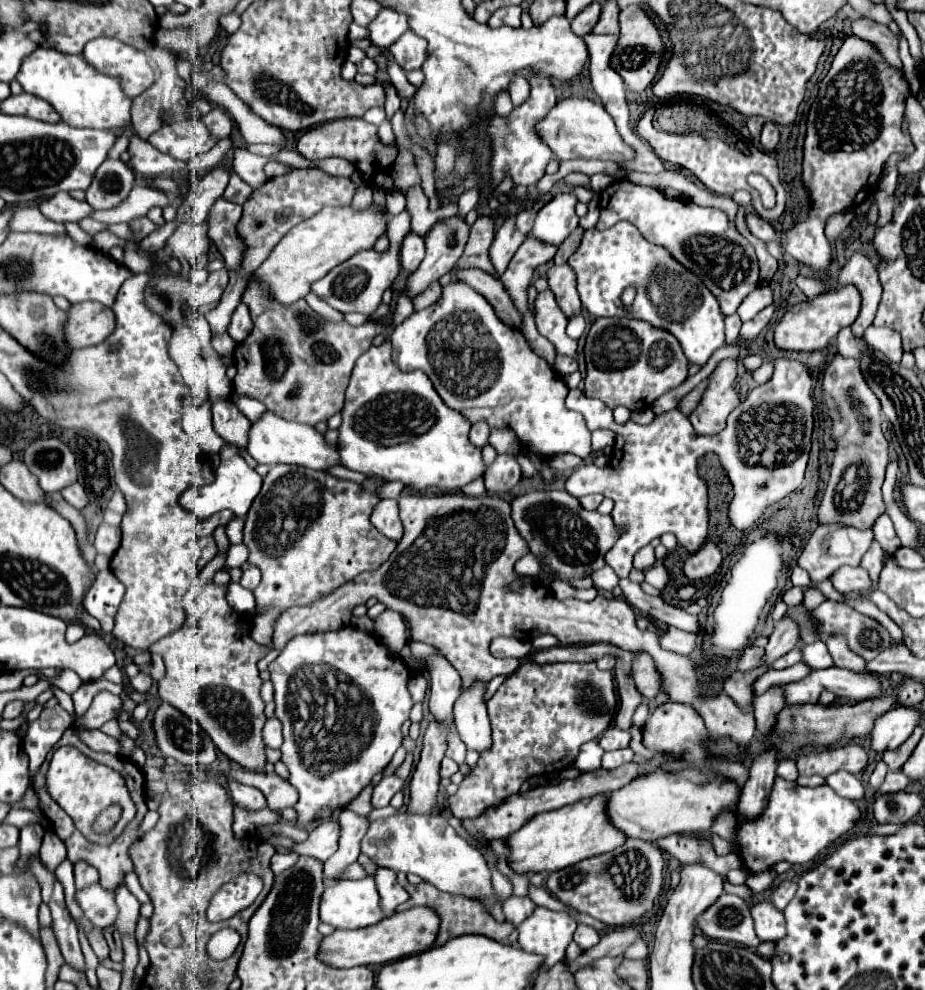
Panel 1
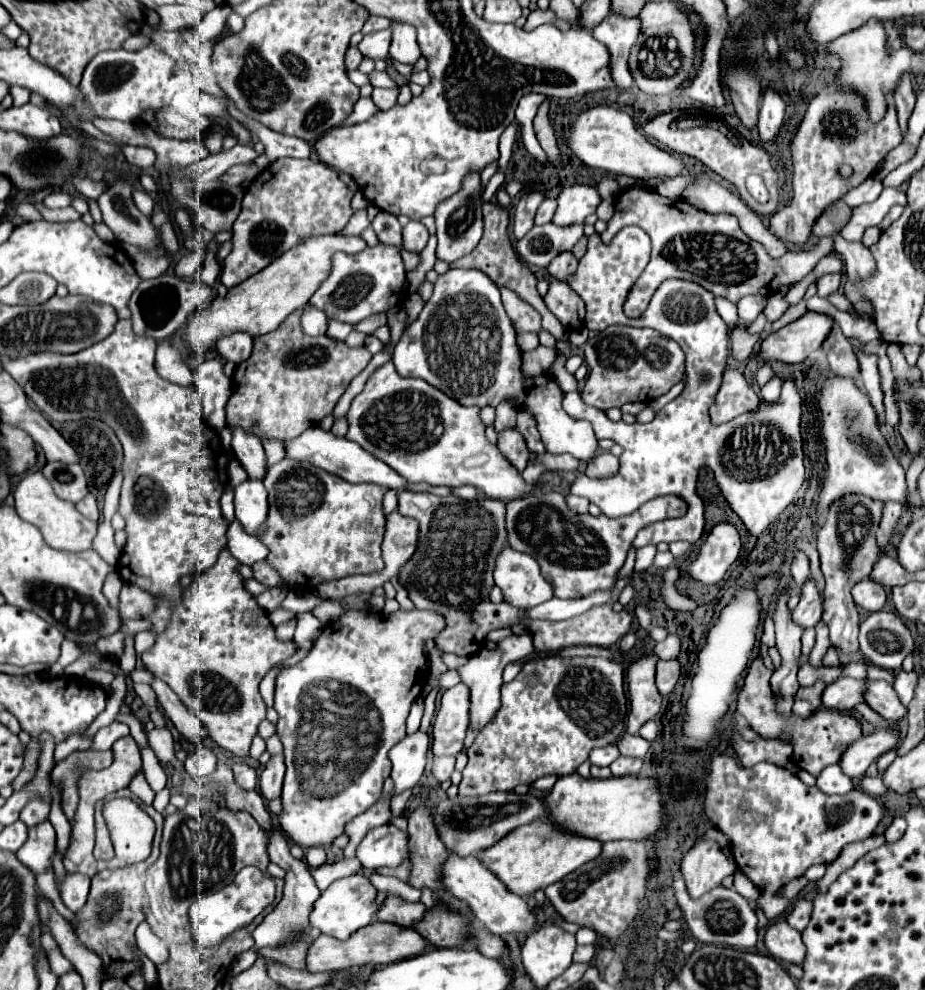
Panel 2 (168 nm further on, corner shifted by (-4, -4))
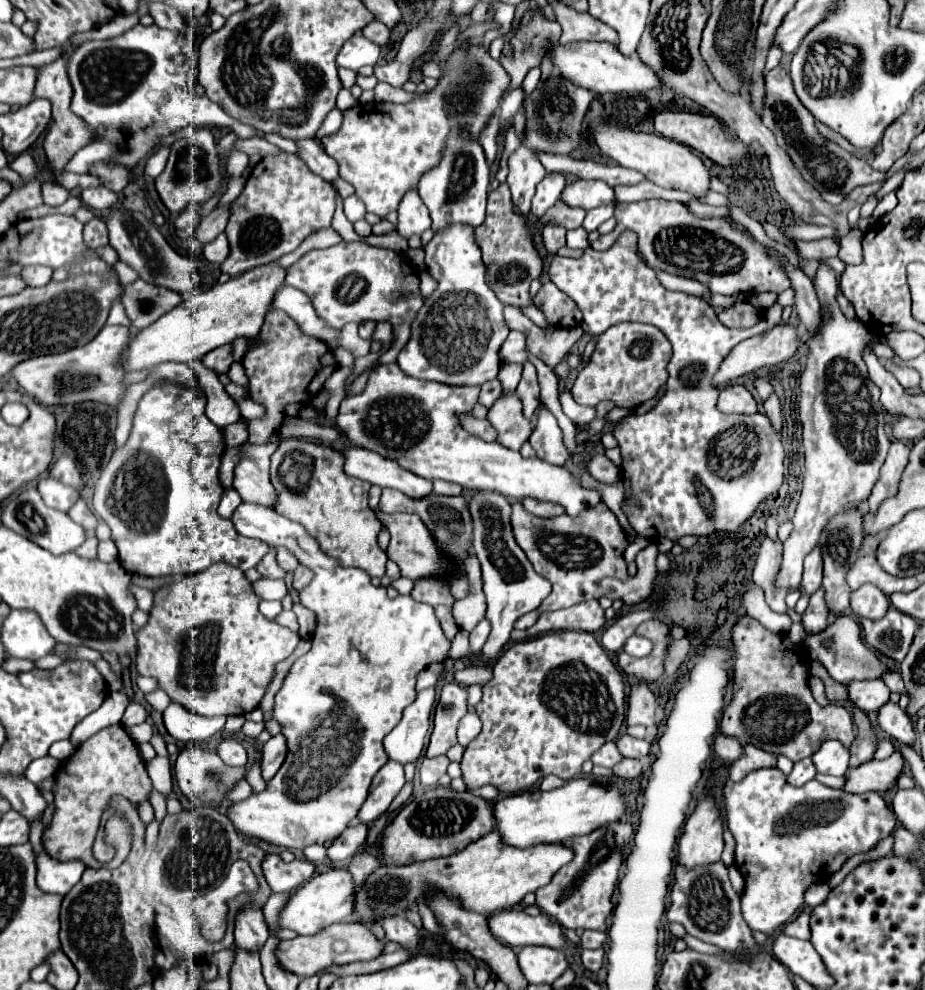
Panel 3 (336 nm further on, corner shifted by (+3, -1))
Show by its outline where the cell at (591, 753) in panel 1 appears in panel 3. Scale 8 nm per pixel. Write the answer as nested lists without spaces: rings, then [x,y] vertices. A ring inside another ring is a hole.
[[[614,742],[604,744],[604,746],[592,756],[592,762],[594,762],[596,766],[604,766],[604,768],[612,768],[612,766],[616,766],[620,760],[622,760],[622,754],[618,752],[618,748],[616,748]]]

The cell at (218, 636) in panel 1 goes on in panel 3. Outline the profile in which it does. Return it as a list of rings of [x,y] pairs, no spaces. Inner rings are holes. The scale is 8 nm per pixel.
[[[224,562],[212,564],[204,572],[184,576],[182,580],[160,588],[154,594],[154,606],[146,626],[136,632],[138,672],[156,678],[172,702],[178,702],[200,716],[236,716],[252,712],[260,706],[268,684],[274,678],[276,664],[286,660],[300,642],[296,632],[264,618],[258,604],[260,598],[252,590],[252,582],[246,574]]]

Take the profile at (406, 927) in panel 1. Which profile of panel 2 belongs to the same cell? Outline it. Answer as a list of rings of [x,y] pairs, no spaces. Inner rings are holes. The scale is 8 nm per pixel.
[[[371,923],[359,931],[355,931],[347,941],[335,941],[333,937],[319,935],[307,953],[307,971],[325,973],[325,971],[341,971],[357,965],[389,965],[395,961],[403,961],[415,955],[421,955],[427,947],[427,939],[421,937],[415,929],[399,927],[391,923]]]

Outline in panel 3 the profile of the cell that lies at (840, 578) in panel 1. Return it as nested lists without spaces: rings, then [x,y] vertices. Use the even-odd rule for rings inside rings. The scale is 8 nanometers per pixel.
[[[864,584],[856,592],[852,592],[850,608],[858,618],[880,620],[880,618],[884,618],[886,610],[890,608],[890,600],[880,588],[876,588],[872,584]]]

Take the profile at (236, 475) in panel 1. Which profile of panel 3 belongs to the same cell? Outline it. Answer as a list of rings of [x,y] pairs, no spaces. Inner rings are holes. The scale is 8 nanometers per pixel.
[[[242,502],[234,516],[232,516],[232,522],[234,522],[234,528],[238,534],[242,536],[248,536],[248,538],[258,538],[262,542],[266,542],[268,546],[284,546],[288,548],[296,560],[302,564],[302,566],[308,566],[312,572],[314,572],[314,578],[312,582],[300,590],[300,592],[308,592],[304,594],[304,606],[310,608],[314,614],[316,614],[316,630],[312,634],[312,647],[308,654],[300,656],[294,666],[290,668],[290,674],[286,676],[284,680],[284,686],[280,688],[280,692],[276,694],[276,706],[274,706],[274,718],[282,724],[282,734],[288,738],[288,756],[282,764],[282,768],[276,772],[276,776],[266,784],[266,790],[258,792],[258,794],[252,794],[250,798],[242,800],[242,802],[234,802],[228,806],[226,810],[226,816],[230,818],[230,822],[236,826],[236,830],[246,836],[246,838],[252,838],[252,840],[262,840],[262,842],[268,842],[268,844],[274,844],[274,846],[282,846],[282,848],[288,848],[288,850],[302,850],[310,844],[324,844],[326,840],[332,840],[336,836],[340,836],[350,820],[354,820],[358,816],[358,810],[360,806],[364,804],[366,800],[366,794],[368,794],[368,786],[372,782],[372,778],[376,776],[376,772],[388,762],[388,756],[384,754],[384,746],[382,746],[382,740],[386,734],[390,734],[390,730],[400,722],[402,718],[402,710],[414,702],[416,698],[416,676],[420,670],[424,670],[428,664],[434,664],[434,662],[442,662],[442,660],[448,660],[448,652],[450,652],[450,642],[448,638],[444,638],[444,632],[442,632],[442,626],[440,626],[440,620],[436,618],[434,610],[428,606],[428,604],[422,604],[422,602],[416,602],[412,596],[396,596],[394,600],[388,598],[386,594],[386,588],[384,586],[374,586],[370,582],[370,576],[364,574],[364,570],[360,568],[342,568],[334,558],[326,556],[318,542],[304,530],[304,526],[276,514],[276,510],[272,508],[266,508],[266,506],[258,506],[258,504],[246,504]]]

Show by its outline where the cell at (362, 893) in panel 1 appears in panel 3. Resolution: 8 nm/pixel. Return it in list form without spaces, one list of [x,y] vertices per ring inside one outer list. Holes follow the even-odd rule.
[[[328,870],[324,874],[318,874],[310,878],[304,886],[296,888],[288,902],[284,904],[284,910],[278,914],[280,928],[294,930],[296,934],[316,934],[324,926],[342,922],[350,918],[354,910],[354,886],[352,886],[352,874],[348,870]]]

